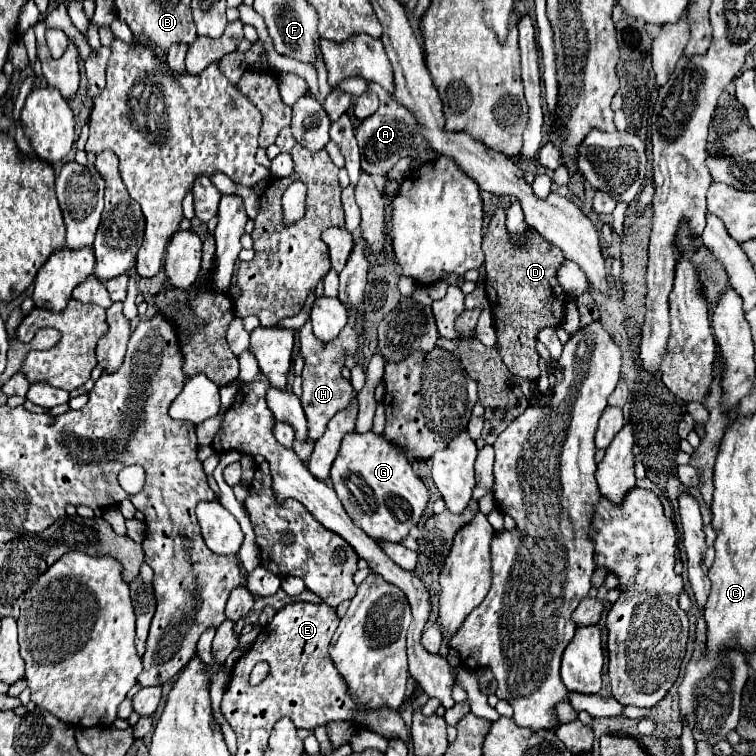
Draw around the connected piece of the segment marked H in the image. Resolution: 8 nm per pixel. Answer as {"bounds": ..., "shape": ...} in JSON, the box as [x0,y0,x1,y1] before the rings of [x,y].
{"bounds":[299,313,357,441],"shape":[[[349,313],[349,325],[343,329],[343,333],[339,335],[339,339],[335,339],[333,343],[321,343],[315,339],[313,335],[312,324],[310,320],[305,323],[299,330],[300,353],[305,357],[305,369],[303,369],[303,395],[301,395],[301,405],[305,409],[307,415],[307,423],[309,423],[309,437],[315,441],[319,439],[325,429],[329,419],[345,409],[353,397],[353,387],[347,379],[341,377],[341,369],[343,363],[349,355],[355,353],[357,349],[357,333],[353,331],[353,315]]]}

